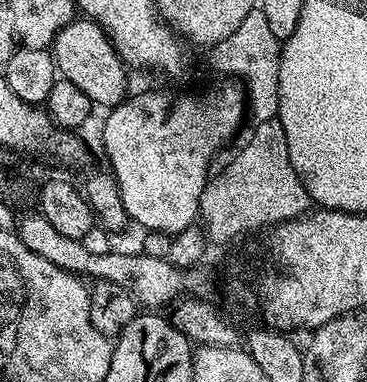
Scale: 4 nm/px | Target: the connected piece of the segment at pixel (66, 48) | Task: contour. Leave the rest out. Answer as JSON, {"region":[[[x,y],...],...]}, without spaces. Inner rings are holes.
{"region":[[[78,16],[73,22],[69,22],[54,38],[52,53],[54,66],[59,75],[72,80],[72,84],[76,84],[76,88],[81,88],[94,101],[95,107],[116,106],[127,97],[126,73],[128,73],[128,67],[116,52],[108,35],[102,31],[98,23],[90,18]]]}

